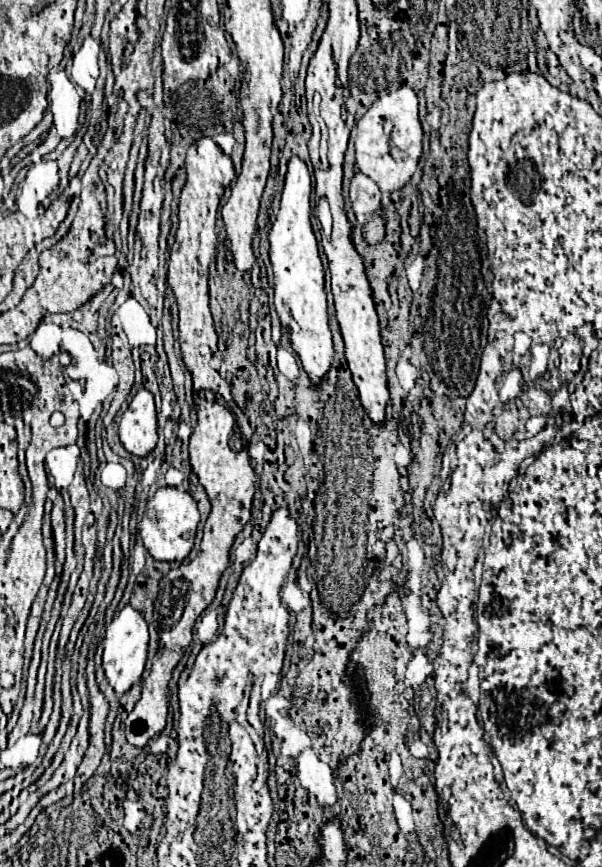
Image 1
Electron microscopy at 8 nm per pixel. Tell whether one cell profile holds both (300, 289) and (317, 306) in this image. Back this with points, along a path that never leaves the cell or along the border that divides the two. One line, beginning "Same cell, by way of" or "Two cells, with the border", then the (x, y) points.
Same cell, by way of (310, 297)

